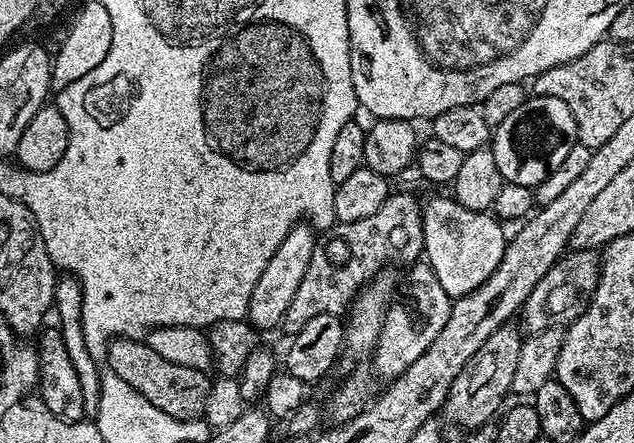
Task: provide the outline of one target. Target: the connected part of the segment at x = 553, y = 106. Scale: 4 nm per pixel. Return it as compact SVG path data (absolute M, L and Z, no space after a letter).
M529 95L505 120L495 125L490 136L490 147L494 162L498 162L498 174L502 174L505 184L526 186L536 189L555 168L566 159L572 147L577 144L576 123L570 106L562 98Z

